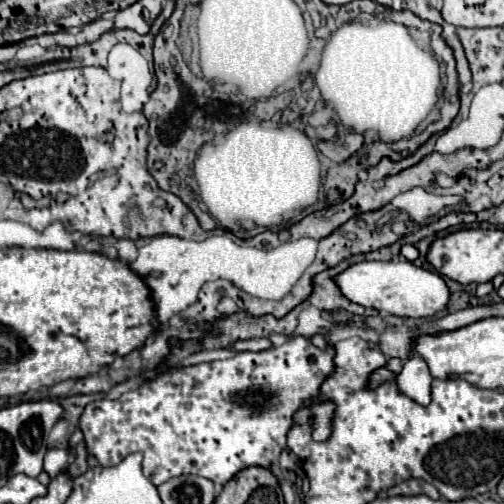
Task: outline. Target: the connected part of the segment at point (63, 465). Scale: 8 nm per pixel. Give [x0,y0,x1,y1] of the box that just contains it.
[44,448,70,478]

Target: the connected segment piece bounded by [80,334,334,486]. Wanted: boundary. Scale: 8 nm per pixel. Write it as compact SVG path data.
M290 336L282 346L272 346L268 350L260 350L260 352L238 352L236 356L232 358L226 358L226 360L212 360L212 362L202 362L202 364L196 364L196 366L190 366L190 368L174 368L170 372L164 372L160 374L158 378L142 384L140 388L136 390L130 390L130 392L124 392L118 400L108 400L108 398L102 398L102 400L96 400L96 402L90 402L80 418L80 430L84 432L84 442L86 442L86 448L88 448L88 454L94 454L100 462L100 466L114 466L118 464L124 456L132 454L132 452L142 452L144 460L142 460L142 472L144 476L154 484L162 484L174 476L180 476L180 474L198 474L202 478L208 478L212 480L214 484L220 484L224 486L236 472L248 468L248 466L264 466L264 468L270 468L272 460L276 460L280 456L280 452L286 448L286 434L288 430L292 428L292 416L294 412L300 410L302 402L308 400L308 398L314 398L320 394L320 384L322 380L332 374L334 370L334 348L330 346L328 350L318 350L314 344L310 344L310 340L306 336Z

